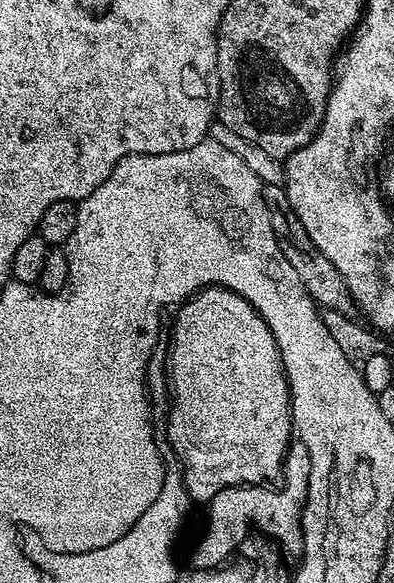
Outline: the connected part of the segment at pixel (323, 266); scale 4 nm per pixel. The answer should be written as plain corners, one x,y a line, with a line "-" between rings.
284,185
265,186
264,192
265,207
269,209
271,228
275,232
279,248
283,252
283,256
287,256
287,260
291,260
291,268
295,268
295,272
299,272
299,280
303,280
303,288
307,288
307,292
321,310
334,309
335,312
352,315
355,303
352,296
349,295
349,289
343,276
339,276
335,264
331,264
331,260
327,260
327,256
323,256
323,252
319,252
315,248
315,244
307,236
303,224
299,224
295,212
291,210
291,200
287,200

